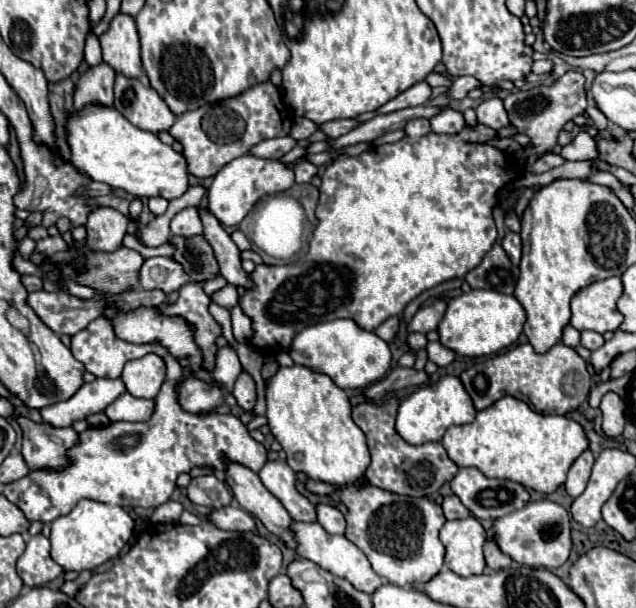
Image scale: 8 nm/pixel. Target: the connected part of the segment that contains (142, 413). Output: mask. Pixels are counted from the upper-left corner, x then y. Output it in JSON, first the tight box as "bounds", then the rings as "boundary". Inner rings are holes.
{"bounds":[105,392,155,422],"boundary":[[[129,392],[121,394],[121,398],[117,398],[117,402],[109,404],[105,408],[105,414],[111,422],[119,422],[119,420],[125,420],[125,422],[143,422],[151,416],[155,408],[155,402],[153,400],[143,400],[143,398],[135,398],[131,396]]]}

